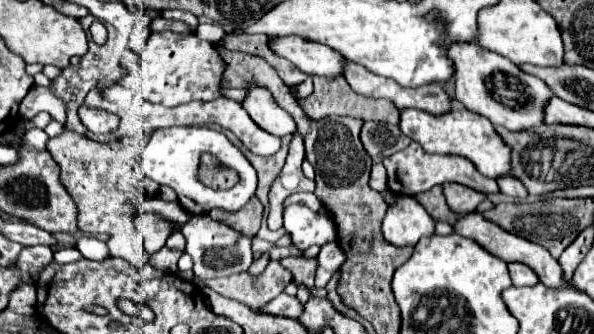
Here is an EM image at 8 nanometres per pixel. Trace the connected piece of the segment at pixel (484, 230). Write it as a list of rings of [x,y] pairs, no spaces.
[[[472,212],[472,214],[462,214],[462,216],[458,216],[458,220],[456,220],[456,224],[454,224],[452,228],[454,228],[454,232],[456,232],[458,236],[476,240],[482,248],[486,248],[486,250],[492,252],[494,256],[502,258],[504,262],[524,262],[524,264],[528,264],[530,268],[534,268],[534,272],[538,272],[538,278],[540,278],[542,284],[546,284],[546,286],[550,286],[550,288],[552,288],[552,286],[556,286],[556,288],[558,288],[558,286],[566,286],[566,282],[564,282],[562,276],[560,276],[558,260],[554,260],[554,258],[550,256],[550,252],[546,252],[544,248],[538,248],[538,244],[530,244],[530,242],[522,240],[520,236],[514,236],[514,234],[510,234],[510,232],[498,228],[498,224],[486,220],[482,214],[476,214],[476,212]]]

